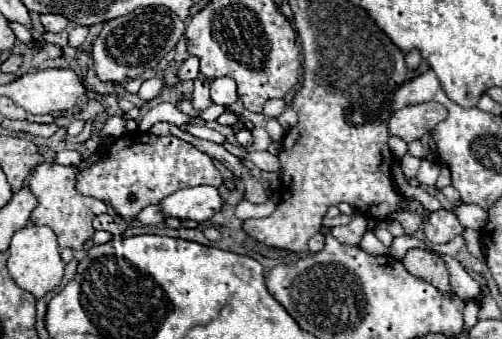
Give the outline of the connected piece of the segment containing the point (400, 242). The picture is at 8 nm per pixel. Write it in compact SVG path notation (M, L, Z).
M402 235L402 237L394 237L394 241L392 241L392 245L390 245L388 251L390 251L392 257L402 259L404 253L406 253L408 249L412 249L412 247L424 247L424 249L426 249L424 241L420 241L420 239L416 239L416 237L410 237L410 235Z

